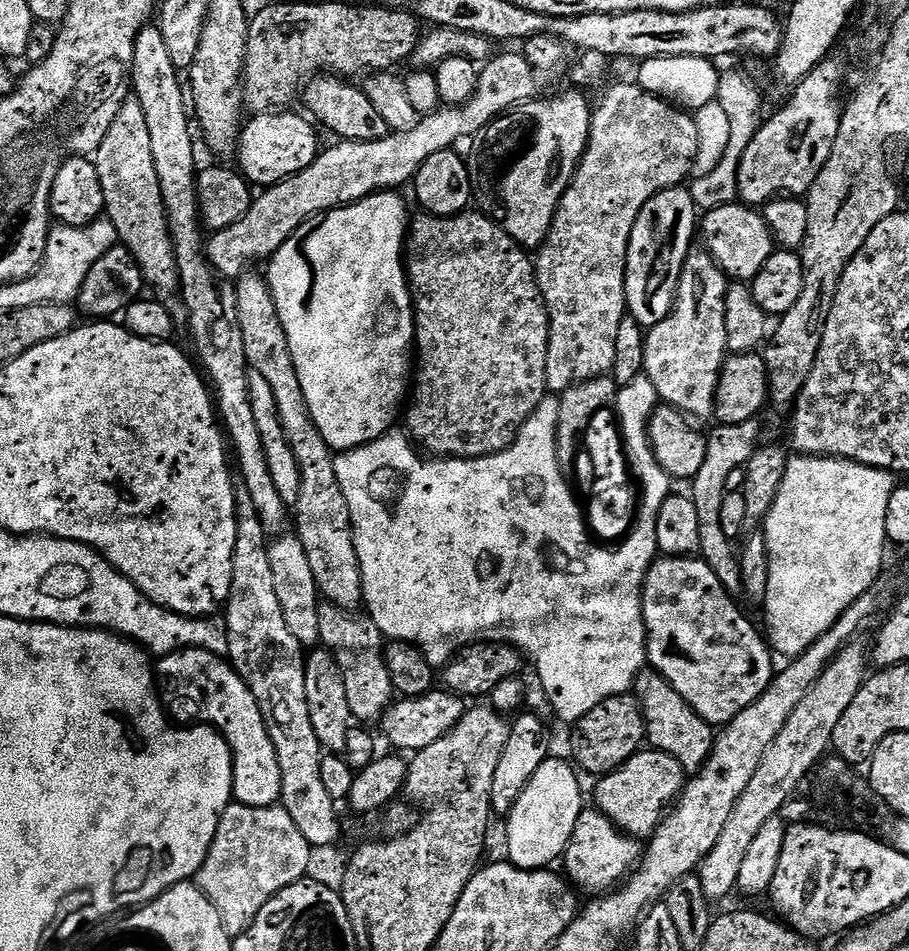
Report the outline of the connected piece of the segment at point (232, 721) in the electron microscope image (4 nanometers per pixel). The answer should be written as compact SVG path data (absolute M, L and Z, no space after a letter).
M183 648L180 652L171 652L169 656L161 656L155 661L154 680L158 685L158 699L171 715L173 712L178 719L184 720L180 722L211 726L224 737L229 751L232 752L232 794L235 803L255 808L273 807L279 801L282 786L278 760L268 737L258 702L246 686L246 682L232 669L231 663L206 650Z

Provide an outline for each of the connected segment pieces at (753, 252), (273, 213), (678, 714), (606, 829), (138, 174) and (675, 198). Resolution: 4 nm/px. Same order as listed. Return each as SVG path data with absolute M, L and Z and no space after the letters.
M733 202L709 207L702 216L702 232L703 228L705 244L703 247L707 254L716 261L725 277L733 281L752 281L758 274L758 270L762 270L762 266L773 254L772 233L769 232L763 215L743 203Z
M508 52L505 56L493 55L479 69L476 77L476 92L466 103L459 106L441 106L435 112L429 112L423 118L417 119L414 130L406 130L399 134L389 134L367 144L366 142L336 142L333 148L328 148L317 155L316 160L306 170L302 170L296 176L291 176L282 181L281 184L274 184L263 189L261 196L257 195L253 199L250 210L234 226L230 226L221 232L211 233L206 240L206 259L211 265L213 272L224 278L239 278L244 275L246 269L255 260L267 261L280 249L282 245L299 228L305 227L311 216L319 217L327 214L333 208L356 204L359 200L364 200L377 192L385 190L400 190L404 183L411 181L416 175L416 171L426 162L426 158L433 156L435 152L447 152L459 140L475 137L476 133L484 131L487 124L491 124L497 116L504 115L505 112L523 104L535 97L537 75L533 72L528 61L523 55Z
M645 670L636 676L636 681L632 687L635 697L640 703L644 716L644 726L646 728L645 739L647 743L658 752L670 754L681 766L687 775L693 776L700 771L701 766L708 760L712 747L715 744L714 730L711 725L705 723L703 719L681 698L681 695L674 691L654 670Z
M583 809L562 857L563 873L579 893L605 895L615 889L639 863L642 848L637 844L635 839L620 833L616 825L610 823L597 809Z
M134 98L120 105L106 138L94 154L98 182L104 195L106 219L112 223L119 243L136 260L144 283L153 288L161 301L176 300L180 286L180 273L176 270L176 255L172 236L168 233L168 220L164 214L164 200L160 194L158 174L154 170L154 154L150 154L150 134L146 130L146 116Z
M684 190L659 192L650 198L646 206L642 206L628 239L628 256L624 260L624 306L627 315L644 330L658 326L658 322L670 314L672 301L676 299L676 285L680 283L680 271L693 247L692 231L698 228L698 209L693 193L680 191Z

